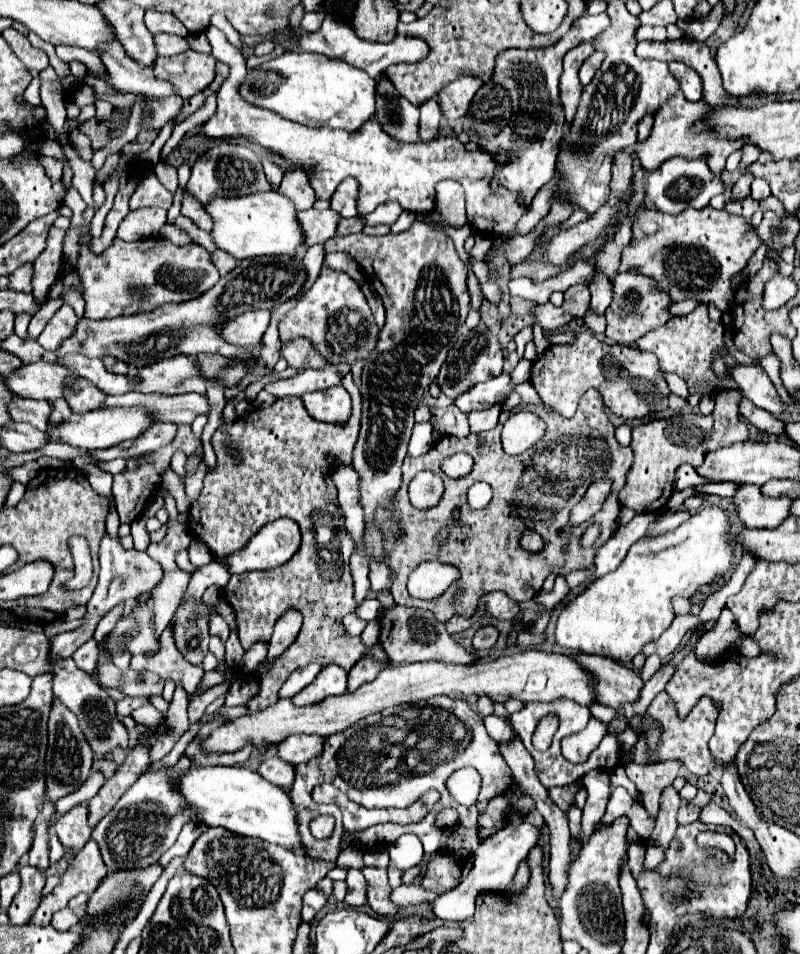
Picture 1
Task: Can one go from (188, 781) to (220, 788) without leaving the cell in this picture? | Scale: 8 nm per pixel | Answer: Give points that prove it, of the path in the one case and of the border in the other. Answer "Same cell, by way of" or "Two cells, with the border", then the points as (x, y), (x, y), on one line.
Same cell, by way of (204, 786)

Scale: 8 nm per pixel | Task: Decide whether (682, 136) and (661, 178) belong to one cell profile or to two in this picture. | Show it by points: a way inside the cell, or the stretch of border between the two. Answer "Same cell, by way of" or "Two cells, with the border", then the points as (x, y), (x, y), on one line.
Two cells, with the border (645, 172), (655, 171), (665, 160), (671, 159), (673, 156), (684, 156), (688, 159), (706, 158), (708, 167), (716, 175), (720, 175)

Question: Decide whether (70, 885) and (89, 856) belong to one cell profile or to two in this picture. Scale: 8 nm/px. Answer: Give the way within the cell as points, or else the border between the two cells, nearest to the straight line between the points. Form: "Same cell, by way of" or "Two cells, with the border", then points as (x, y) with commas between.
Same cell, by way of (75, 871)

